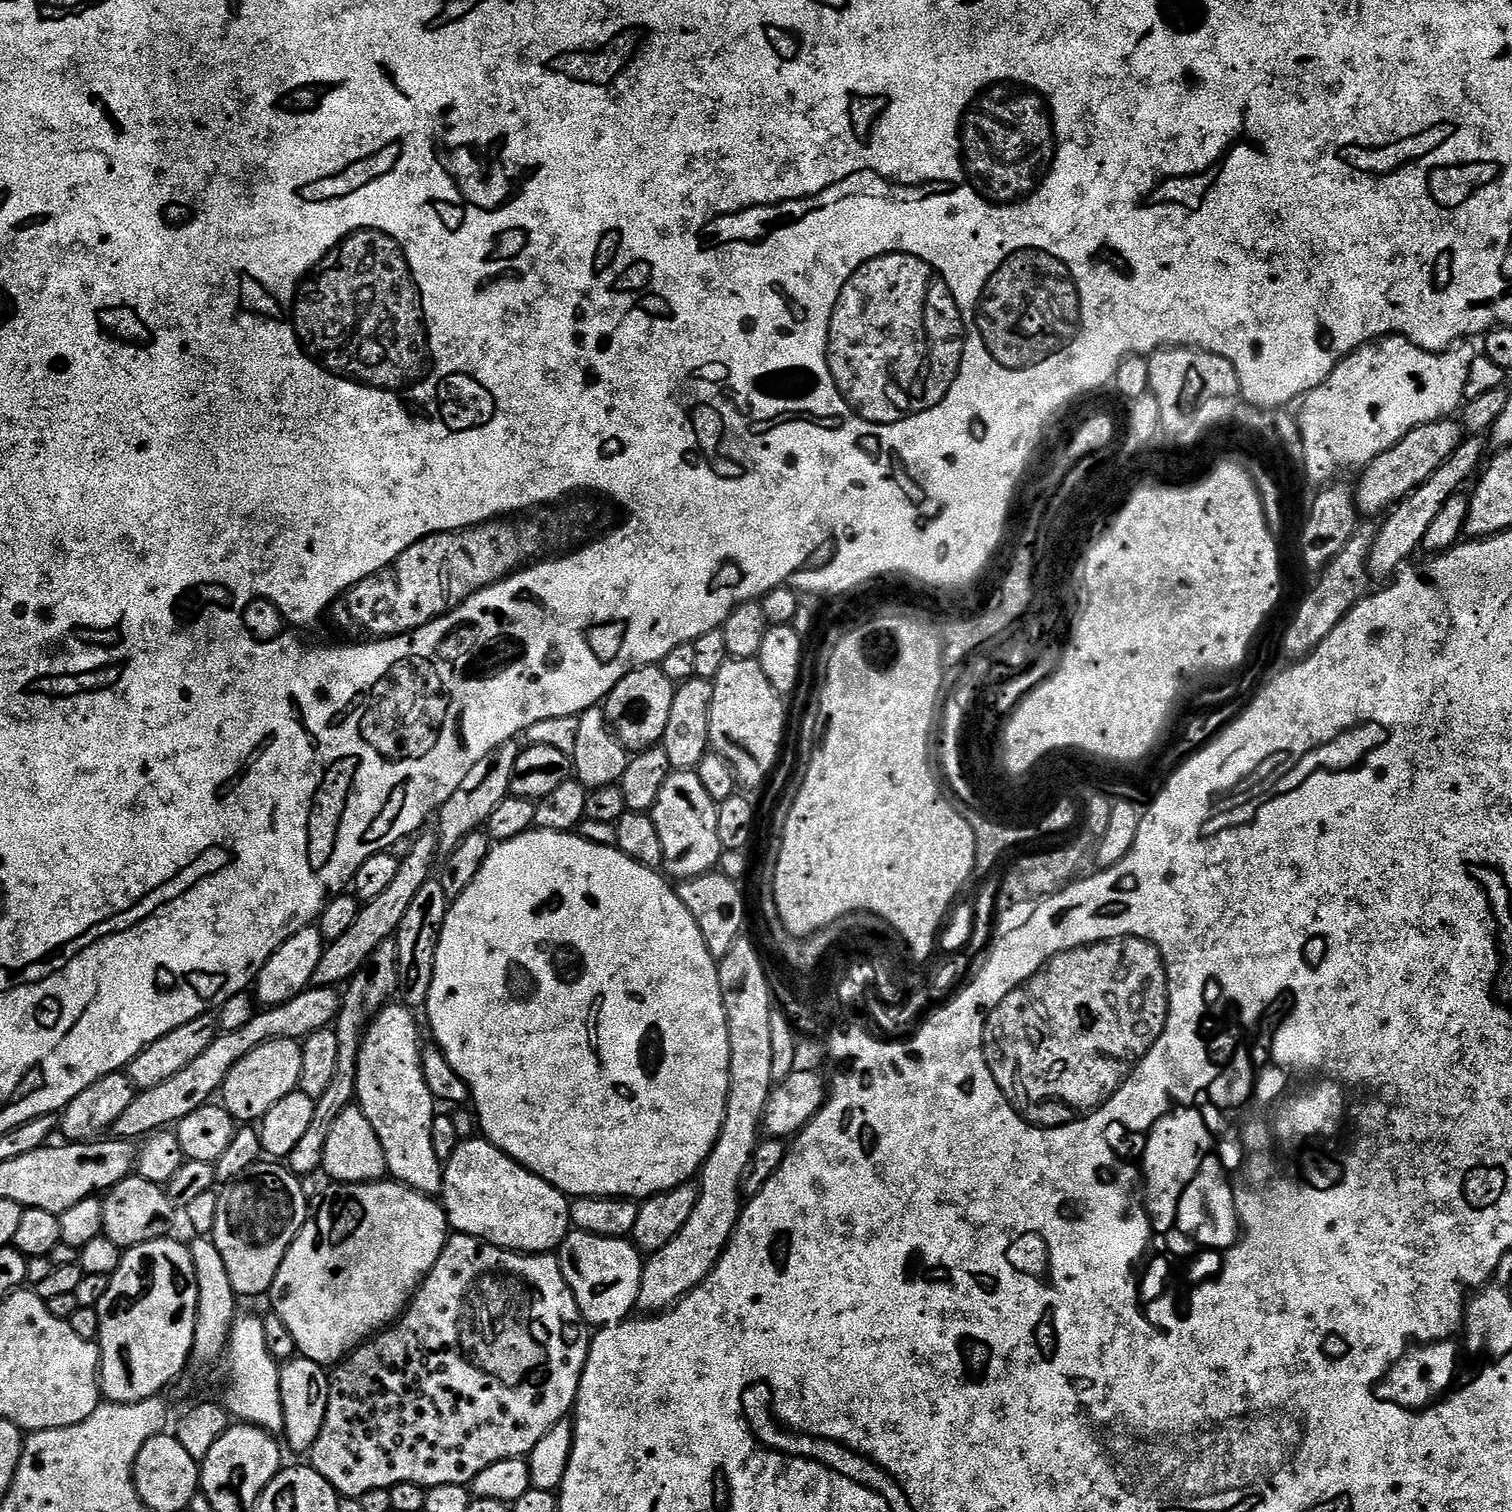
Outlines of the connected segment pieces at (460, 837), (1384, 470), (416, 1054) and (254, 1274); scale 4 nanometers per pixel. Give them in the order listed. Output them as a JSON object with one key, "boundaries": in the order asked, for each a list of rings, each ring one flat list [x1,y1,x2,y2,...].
{"boundaries":[[[509,742,486,754,486,758,482,758,471,768,470,774,466,774,462,786,458,786,458,790,446,798,434,825,436,836,440,839,441,853,452,852,470,834,481,831,487,825,490,814,494,814,495,808,511,793,510,778,514,778,514,762,518,762,522,751,521,745,518,745]],[[1445,418,1430,422,1426,426,1418,426,1410,430,1410,434,1402,438,1402,442,1378,454,1374,462,1366,465,1359,473,1360,486,1358,484,1354,490,1357,513,1361,517,1376,516,1379,512,1387,513,1414,490,1418,490,1418,486,1422,486,1422,482,1426,482,1430,474,1434,474,1434,470,1438,470,1438,466,1442,466,1442,462,1446,462,1460,445,1462,428,1454,421,1455,419]],[[393,1002,378,1013,372,1025,366,1030,364,1041,358,1054,358,1078,356,1079,355,1103,366,1114,382,1150,386,1154,387,1175,398,1184,412,1188,422,1196,439,1197,444,1187,444,1169,438,1154,434,1154,432,1141,432,1123,438,1115,438,1101,430,1086,426,1086,422,1063,422,1043,420,1028,416,1025,413,1009,400,1002]],[[258,1162,250,1166,236,1179,223,1185,218,1192,218,1218,214,1218,212,1235,218,1254,222,1254,222,1263,226,1266,226,1274,230,1274,230,1286,234,1286,237,1297,260,1296,271,1293,272,1283,290,1250,296,1241,296,1235,302,1230,310,1215,310,1203,304,1193,301,1177,295,1176,280,1162]]]}

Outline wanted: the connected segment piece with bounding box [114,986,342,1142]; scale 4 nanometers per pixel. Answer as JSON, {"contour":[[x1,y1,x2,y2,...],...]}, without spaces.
{"contour":[[309,986,302,994,298,994,298,998,290,998,290,1002,279,1004,273,1008,265,1007,263,1010,257,1011,256,1016,250,1018,250,1022,246,1022,246,1026,241,1026,240,1029,233,1032,220,1032,216,1040,210,1042,210,1046,206,1046,206,1050,202,1050,202,1054,198,1054,198,1058,194,1058,194,1062,190,1062,190,1066,185,1066,183,1070,178,1070,178,1074,166,1078,166,1082,158,1082,158,1086,150,1086,150,1090,137,1091,134,1102,130,1102,130,1106,126,1106,126,1111,118,1117,118,1122,114,1126,115,1135,119,1139,136,1142,141,1138,151,1136,154,1132,171,1129,179,1124,182,1118,186,1118,186,1114,194,1114,194,1110,198,1110,204,1104,209,1103,215,1097,212,1095,215,1092,217,1095,223,1089,228,1071,238,1062,242,1062,242,1058,246,1058,246,1054,250,1054,258,1046,262,1046,271,1040,302,1042,318,1030,332,1028,336,1023,336,1016,340,1012,341,1003,341,993,335,987,317,988]]}

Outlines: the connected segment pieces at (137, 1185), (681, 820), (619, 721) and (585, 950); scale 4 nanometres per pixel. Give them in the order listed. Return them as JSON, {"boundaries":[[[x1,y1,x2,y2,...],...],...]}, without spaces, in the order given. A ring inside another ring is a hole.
{"boundaries":[[[138,1174,127,1176,122,1182,109,1188,102,1203,103,1235,108,1236,110,1242,114,1242,122,1250,169,1235,168,1227,172,1224,174,1209,167,1191,154,1182,146,1182]],[[696,771,671,772,650,815,664,847,663,871,673,881,693,880,719,865,722,849,718,842,718,801,706,794,706,786,702,786,702,778,698,778]],[[649,666,626,674,626,678,622,678,622,682,618,682,614,690,610,690,602,707,612,725,612,731,629,753,645,752,647,748,657,747,663,741,666,721,670,719,670,706,674,706,676,689,677,685,666,678,659,666]],[[539,830,523,832,518,838,499,841,488,853,486,862,482,862,482,870,478,870,478,878,474,878,474,882,470,882,470,886,466,886,466,890,462,890,462,894,457,900,451,901,436,951,434,974,430,982,430,994,426,1005,427,1012,428,1024,432,1027,433,1038,436,1039,433,1041,443,1050,444,1057,450,1062,452,1069,468,1083,471,1103,473,1105,476,1103,474,1115,478,1121,479,1131,490,1143,502,1149,511,1160,517,1160,524,1168,529,1168,535,1176,541,1176,543,1180,550,1182,569,1198,615,1196,625,1200,643,1202,652,1196,669,1192,678,1186,695,1181,700,1169,707,1162,708,1155,712,1153,712,1147,716,1144,718,1134,722,1130,722,1122,726,1118,728,1071,732,1053,728,1037,728,1019,720,989,718,962,712,957,710,950,706,950,702,930,698,930,698,922,694,922,694,918,690,918,690,910,686,910,686,906,682,906,679,891,657,869,647,868,634,862,629,856,622,854,617,847,598,846,572,832,542,832],[640,1048,648,1048,648,1057,650,1057,648,1059,648,1076,644,1076,644,1068,640,1068]]]}

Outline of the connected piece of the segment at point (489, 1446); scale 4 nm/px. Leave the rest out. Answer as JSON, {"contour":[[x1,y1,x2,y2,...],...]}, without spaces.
{"contour":[[449,1235,438,1262,434,1262,428,1277,420,1284,420,1289,416,1291,400,1319,365,1340,347,1359,331,1369,326,1422,322,1422,322,1434,318,1434,318,1442,314,1442,312,1447,311,1467,322,1474,322,1478,326,1478,326,1482,330,1482,330,1486,344,1498,359,1498,362,1494,379,1488,391,1490,395,1484,402,1482,421,1484,425,1490,447,1484,471,1485,472,1479,482,1474,486,1466,494,1466,494,1462,502,1462,515,1456,527,1457,532,1448,538,1446,538,1438,542,1438,542,1434,546,1434,550,1426,565,1419,573,1411,586,1366,589,1343,589,1325,580,1313,570,1286,564,1281,560,1261,555,1255,510,1252,506,1248,496,1248,493,1244,478,1240,475,1236]]}

